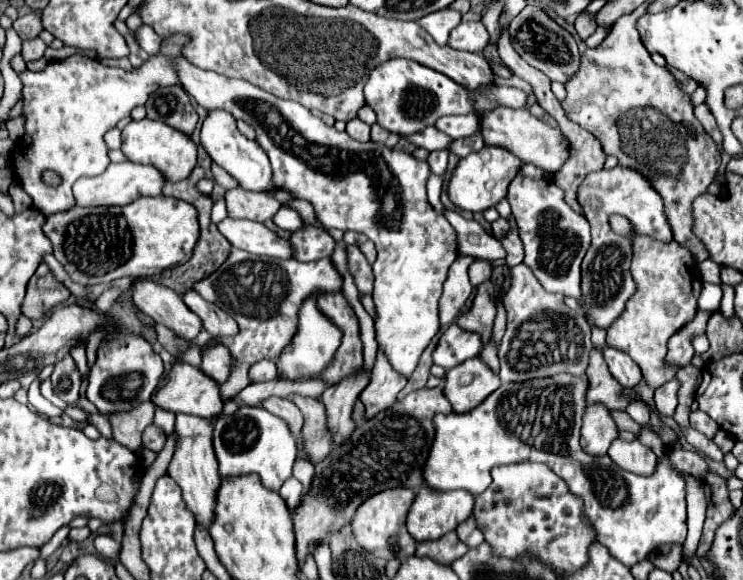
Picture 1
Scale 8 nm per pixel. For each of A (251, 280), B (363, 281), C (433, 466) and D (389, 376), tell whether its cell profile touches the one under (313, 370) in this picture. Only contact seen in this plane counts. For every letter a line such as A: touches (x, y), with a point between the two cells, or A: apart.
A: touches (296, 324)
B: apart
C: apart
D: apart

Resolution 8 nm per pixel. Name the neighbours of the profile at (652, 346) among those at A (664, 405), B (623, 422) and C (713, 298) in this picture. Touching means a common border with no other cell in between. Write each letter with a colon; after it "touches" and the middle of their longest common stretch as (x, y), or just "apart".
A: touches (664, 383)
B: apart
C: touches (699, 296)

